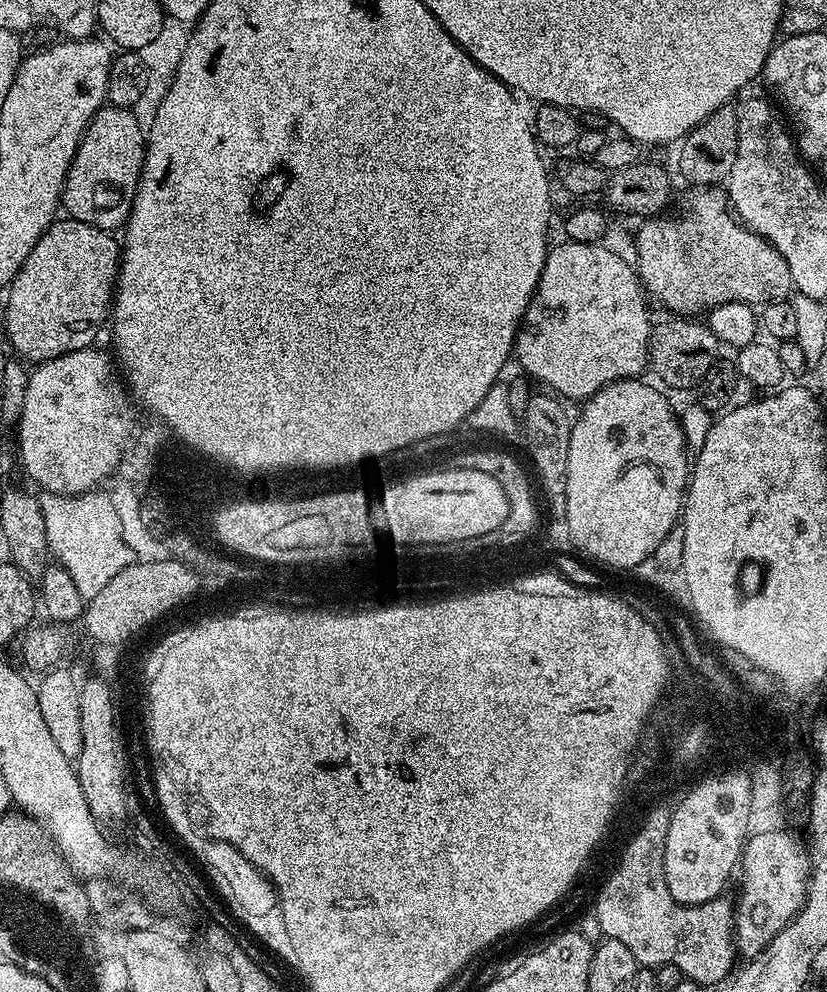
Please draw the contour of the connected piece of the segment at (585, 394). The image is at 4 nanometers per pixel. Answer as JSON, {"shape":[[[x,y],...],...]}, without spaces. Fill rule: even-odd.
{"shape":[[[563,243],[557,248],[555,245],[548,249],[538,286],[534,290],[524,321],[516,332],[514,360],[524,367],[525,377],[545,384],[548,387],[545,389],[551,390],[557,397],[565,401],[583,402],[599,388],[605,388],[615,380],[639,377],[640,371],[649,367],[648,340],[654,324],[653,321],[648,321],[649,301],[639,275],[629,261],[627,264],[618,253],[604,248],[603,243]]]}

